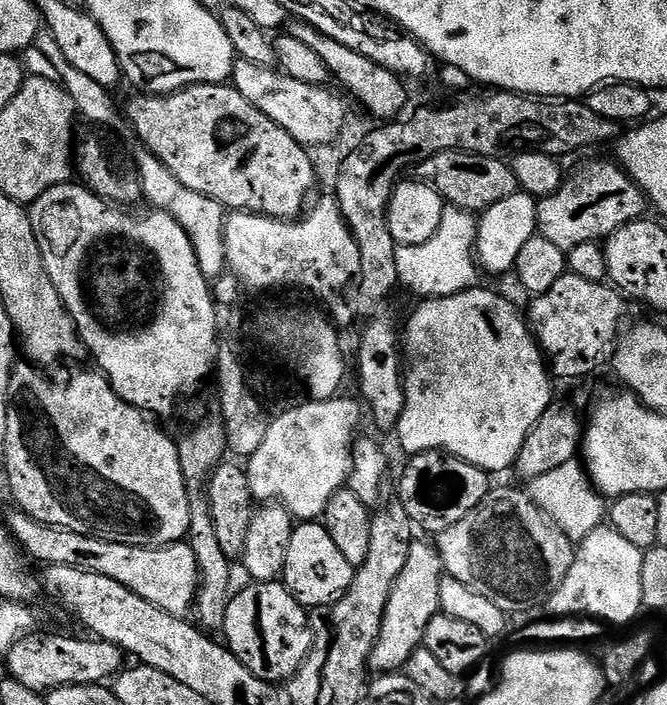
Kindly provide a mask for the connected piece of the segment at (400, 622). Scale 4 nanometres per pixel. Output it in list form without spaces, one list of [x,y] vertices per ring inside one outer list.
[[[417,539],[410,546],[410,558],[390,590],[390,602],[386,602],[386,614],[382,618],[382,630],[372,651],[371,667],[380,674],[396,674],[407,669],[410,654],[421,647],[426,634],[426,626],[440,612],[438,586],[446,575],[446,565],[440,558],[440,549],[435,543]]]

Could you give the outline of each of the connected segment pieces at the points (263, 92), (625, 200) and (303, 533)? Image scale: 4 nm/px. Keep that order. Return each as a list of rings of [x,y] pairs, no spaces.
[[[237,59],[230,80],[250,103],[266,114],[266,118],[282,126],[286,134],[309,149],[315,150],[323,144],[334,143],[344,128],[344,104],[334,93],[327,92],[327,87],[298,82],[278,70],[260,68],[241,59]]]
[[[592,160],[569,175],[564,185],[552,196],[543,197],[536,205],[536,226],[554,246],[565,250],[583,244],[607,241],[622,226],[645,215],[644,191],[637,186],[619,163]]]
[[[300,522],[293,527],[290,550],[286,550],[282,583],[301,604],[309,609],[323,609],[335,604],[346,594],[353,571],[350,562],[346,562],[342,550],[338,550],[334,538],[330,538],[330,534],[324,529],[323,523]]]

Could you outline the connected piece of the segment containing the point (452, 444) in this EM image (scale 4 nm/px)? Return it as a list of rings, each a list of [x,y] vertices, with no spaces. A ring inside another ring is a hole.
[[[483,286],[469,288],[466,292],[459,292],[453,296],[442,296],[439,298],[424,298],[412,312],[408,325],[402,328],[402,356],[406,361],[406,371],[403,373],[404,382],[404,409],[402,418],[396,425],[395,435],[400,436],[400,444],[408,451],[408,454],[418,452],[448,452],[457,456],[459,460],[470,462],[478,466],[483,472],[495,474],[504,472],[515,465],[518,454],[522,450],[522,442],[526,442],[528,432],[542,418],[545,410],[554,403],[552,396],[553,377],[546,363],[546,357],[540,351],[540,345],[536,343],[528,321],[508,300],[503,300],[496,292],[487,292]]]

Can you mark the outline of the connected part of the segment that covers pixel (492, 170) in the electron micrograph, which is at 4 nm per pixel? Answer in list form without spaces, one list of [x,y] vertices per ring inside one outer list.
[[[439,152],[416,165],[414,172],[423,183],[429,184],[453,208],[465,208],[467,212],[485,212],[494,202],[510,198],[520,188],[514,178],[511,163],[495,156],[475,156],[473,152]]]

